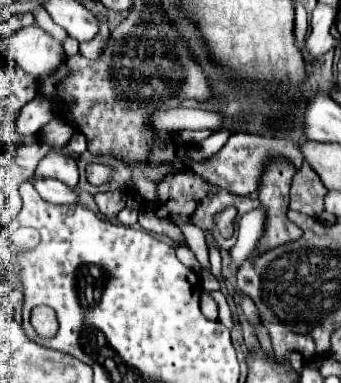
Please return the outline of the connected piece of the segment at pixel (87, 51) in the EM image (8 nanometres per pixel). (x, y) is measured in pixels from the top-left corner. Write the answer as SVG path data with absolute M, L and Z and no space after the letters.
M98 18L98 22L100 22L100 32L98 32L98 36L96 36L94 40L86 42L86 44L80 44L80 54L86 56L86 58L90 58L90 60L96 60L96 58L102 54L102 50L104 50L104 46L106 46L106 40L110 38L106 20L104 20L104 18Z

